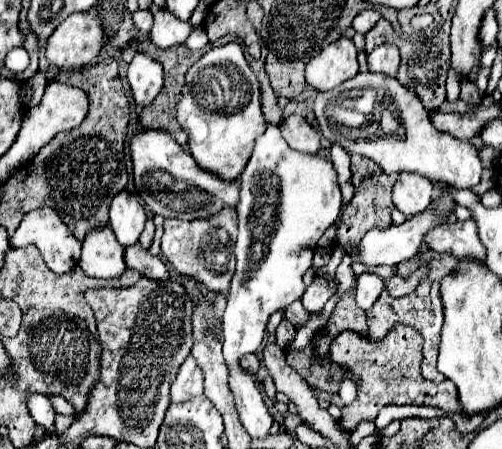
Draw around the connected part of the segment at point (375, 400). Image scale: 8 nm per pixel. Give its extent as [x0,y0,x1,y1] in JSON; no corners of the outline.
[331,326,461,430]

